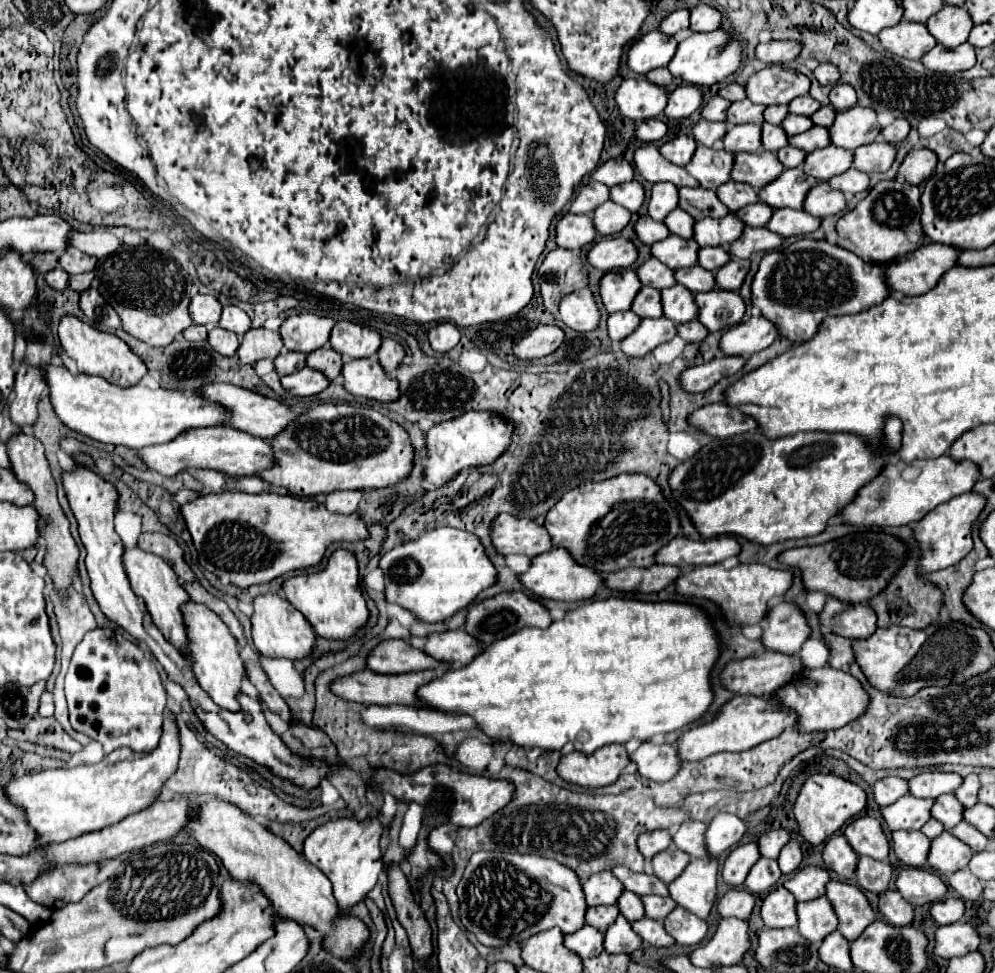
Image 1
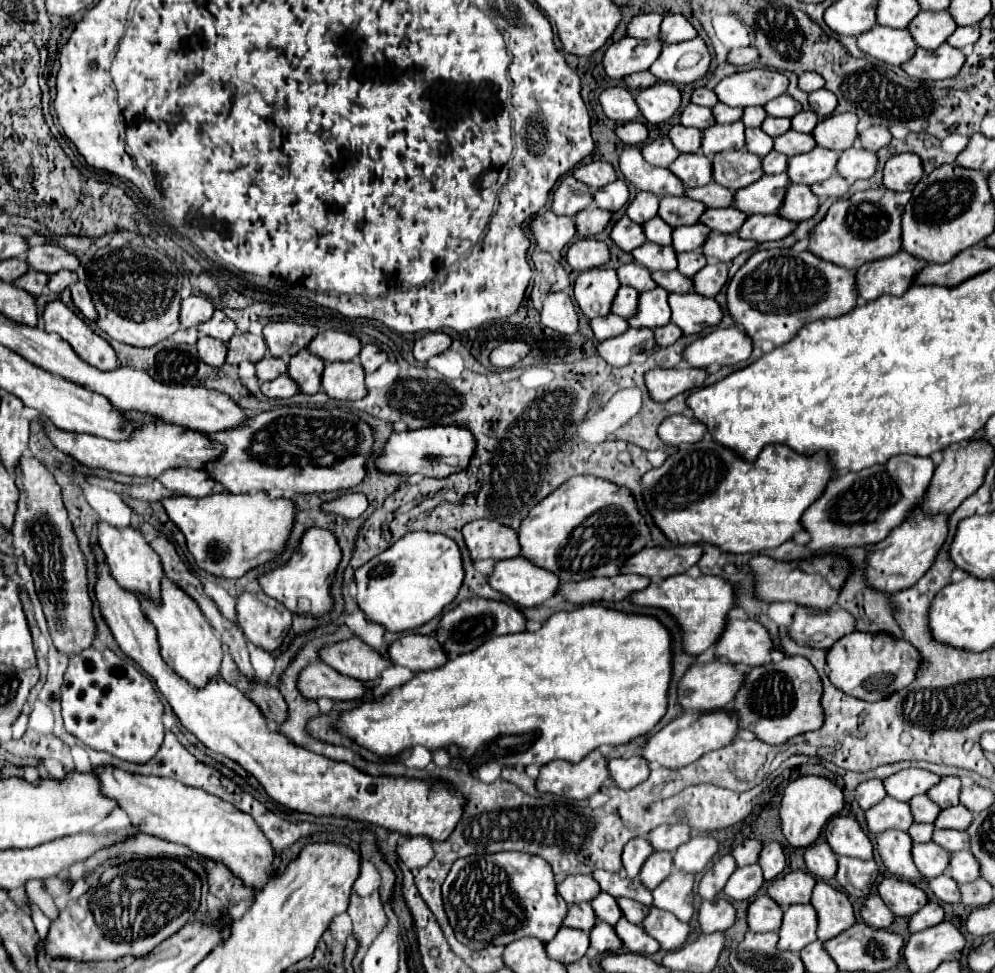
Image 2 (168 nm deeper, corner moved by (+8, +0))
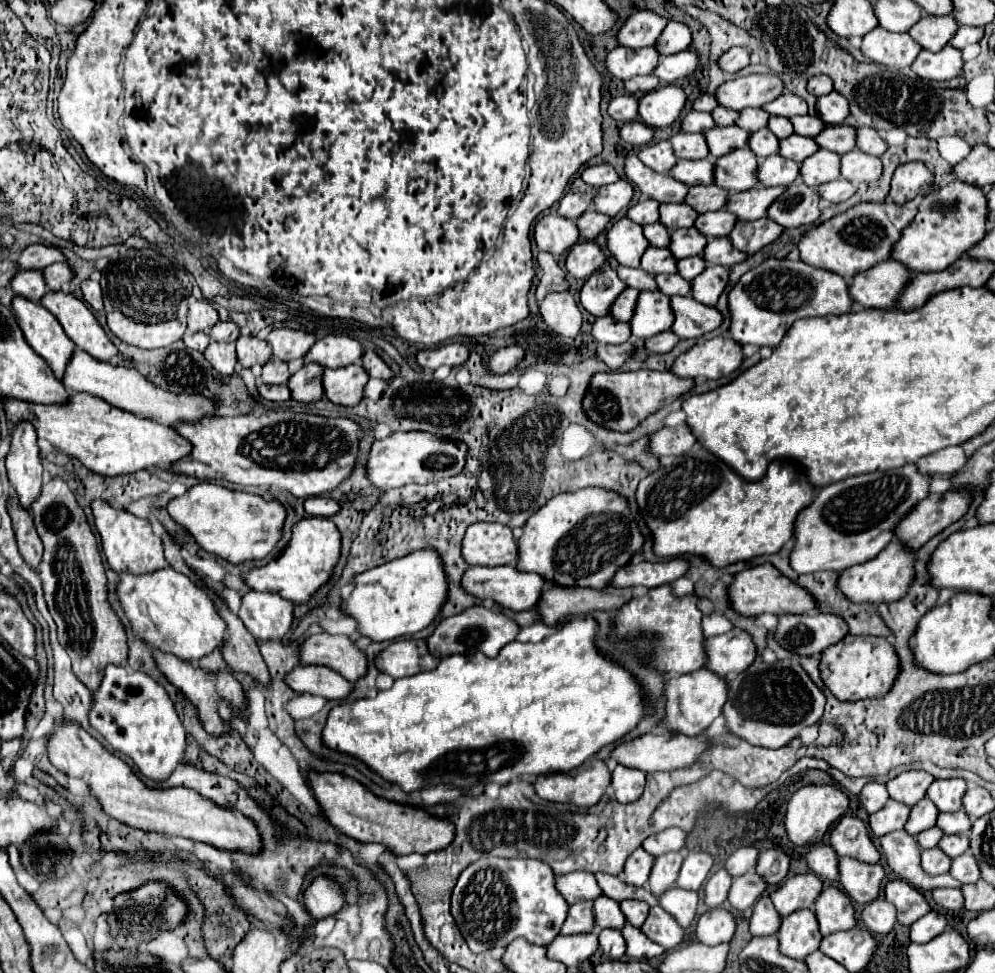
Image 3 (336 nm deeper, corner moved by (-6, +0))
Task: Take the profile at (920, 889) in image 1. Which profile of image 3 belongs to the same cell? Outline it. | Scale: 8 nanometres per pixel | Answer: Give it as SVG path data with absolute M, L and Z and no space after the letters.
M890 880L884 888L884 894L886 894L886 900L896 906L898 922L904 926L910 926L920 916L930 912L930 904L926 896L904 880Z

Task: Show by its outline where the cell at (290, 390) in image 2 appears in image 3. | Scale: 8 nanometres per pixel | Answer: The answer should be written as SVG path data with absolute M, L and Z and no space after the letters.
M258 384L258 390L260 390L260 396L264 396L266 400L272 400L272 402L286 402L290 400L290 388L280 384L280 386L268 386L268 384Z

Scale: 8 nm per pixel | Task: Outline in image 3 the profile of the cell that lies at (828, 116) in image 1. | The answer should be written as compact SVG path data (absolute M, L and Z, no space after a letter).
M806 114L806 116L794 116L790 120L794 124L794 132L800 134L800 136L814 138L814 136L818 136L826 128L826 124L822 122L822 118L818 118L818 116L808 116Z

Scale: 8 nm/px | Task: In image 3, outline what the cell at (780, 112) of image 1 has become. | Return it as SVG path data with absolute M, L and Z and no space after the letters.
M746 108L740 112L740 118L736 120L736 124L748 132L758 132L768 124L768 118L770 114L766 114L766 110L762 108Z

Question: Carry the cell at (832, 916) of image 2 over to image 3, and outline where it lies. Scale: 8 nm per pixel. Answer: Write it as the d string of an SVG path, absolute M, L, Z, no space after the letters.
M826 886L814 904L814 912L820 924L822 936L840 930L852 930L856 926L856 912L852 900L836 886Z

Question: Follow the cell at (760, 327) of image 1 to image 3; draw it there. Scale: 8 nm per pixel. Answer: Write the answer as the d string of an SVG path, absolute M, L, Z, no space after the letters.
M716 336L706 342L694 344L686 354L682 354L672 370L682 378L710 378L718 380L720 376L730 376L744 362L742 344L732 342L732 338Z

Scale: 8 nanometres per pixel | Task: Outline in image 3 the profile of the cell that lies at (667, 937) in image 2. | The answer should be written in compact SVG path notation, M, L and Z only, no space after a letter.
M662 906L650 908L650 914L642 926L642 932L656 944L664 946L666 950L672 950L682 944L684 940L684 928L674 922L672 914L666 914Z

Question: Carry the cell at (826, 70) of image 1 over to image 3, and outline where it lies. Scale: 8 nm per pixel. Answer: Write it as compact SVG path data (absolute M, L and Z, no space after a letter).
M814 76L808 80L808 92L814 96L824 96L834 90L830 76Z

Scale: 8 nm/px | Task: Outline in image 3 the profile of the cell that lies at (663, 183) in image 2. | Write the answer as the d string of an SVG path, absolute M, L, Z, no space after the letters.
M636 154L628 156L624 170L628 180L636 184L644 196L658 202L684 202L688 194L688 186L684 182L670 178L670 174L658 174L650 170Z

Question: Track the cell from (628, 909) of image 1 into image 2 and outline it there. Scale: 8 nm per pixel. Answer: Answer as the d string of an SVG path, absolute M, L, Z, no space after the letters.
M600 892L590 904L592 904L592 910L594 910L596 918L602 920L602 922L608 922L610 926L614 926L622 918L620 908L616 906L616 900L610 894Z

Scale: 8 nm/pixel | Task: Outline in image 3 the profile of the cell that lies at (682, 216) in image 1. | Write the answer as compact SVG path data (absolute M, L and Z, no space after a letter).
M660 222L644 226L644 234L646 234L646 238L652 246L658 246L658 248L668 248L670 246L670 232Z

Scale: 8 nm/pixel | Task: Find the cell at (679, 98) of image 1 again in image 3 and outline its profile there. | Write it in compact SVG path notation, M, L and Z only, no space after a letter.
M668 84L658 90L652 90L640 98L640 118L650 128L670 126L682 112L686 104L686 94L680 86Z

